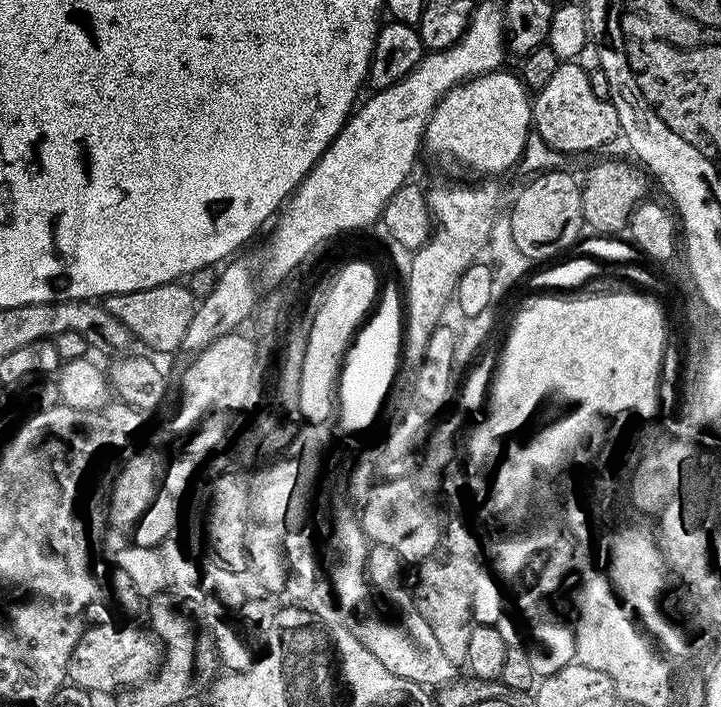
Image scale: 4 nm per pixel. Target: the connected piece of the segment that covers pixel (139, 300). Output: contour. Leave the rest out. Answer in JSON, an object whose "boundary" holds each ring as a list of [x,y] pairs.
{"boundary":[[[173,282],[162,286],[150,286],[146,290],[119,292],[113,296],[103,297],[102,303],[106,311],[114,314],[126,330],[132,332],[137,341],[140,340],[148,348],[156,352],[179,353],[183,346],[186,330],[190,320],[194,318],[198,299],[191,293],[187,283]]]}

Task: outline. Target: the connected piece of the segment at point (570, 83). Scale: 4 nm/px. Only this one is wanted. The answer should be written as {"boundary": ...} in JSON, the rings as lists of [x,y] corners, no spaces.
{"boundary":[[[575,61],[559,63],[546,86],[535,93],[531,105],[534,130],[548,145],[563,154],[594,152],[594,149],[621,135],[617,108],[611,101],[595,97],[590,88],[588,72]]]}

